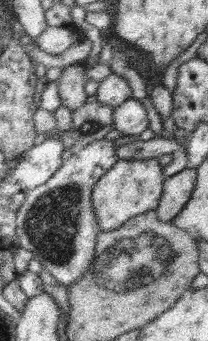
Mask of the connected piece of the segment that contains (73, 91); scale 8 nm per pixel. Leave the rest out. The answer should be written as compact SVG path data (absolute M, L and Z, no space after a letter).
M84 63L69 64L65 66L61 77L58 78L58 91L61 97L61 104L71 112L85 104L88 97L85 93L87 67Z

